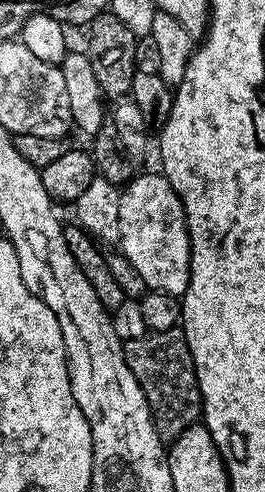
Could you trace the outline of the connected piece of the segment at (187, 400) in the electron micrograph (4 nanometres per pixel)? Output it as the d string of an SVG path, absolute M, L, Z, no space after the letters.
M179 328L170 331L140 331L137 337L123 342L124 358L146 395L146 403L152 412L152 422L161 441L171 443L186 431L186 427L197 424L202 417L200 388L196 378L194 359Z

